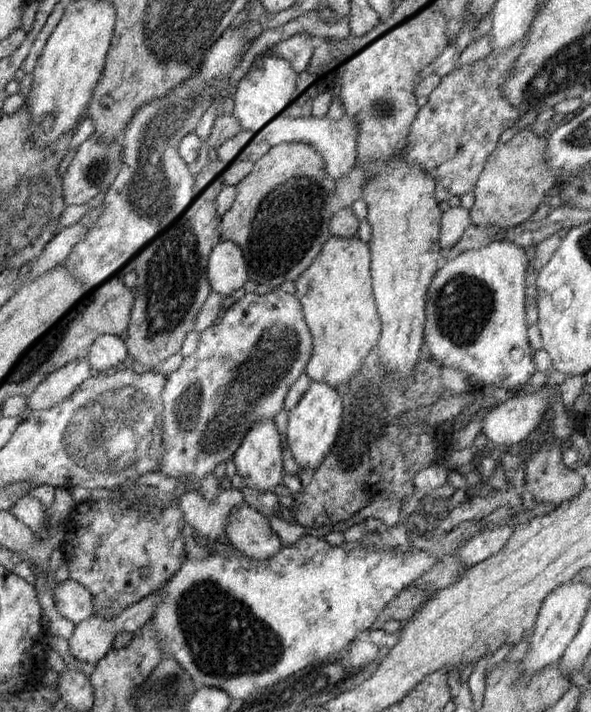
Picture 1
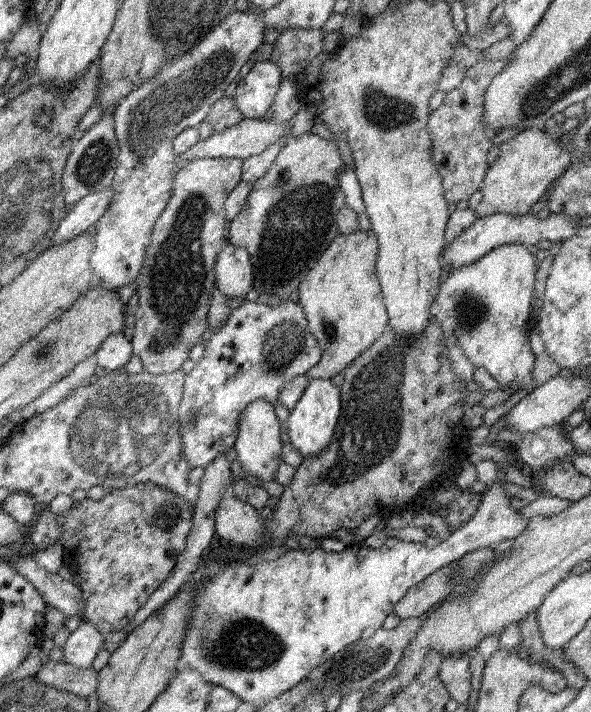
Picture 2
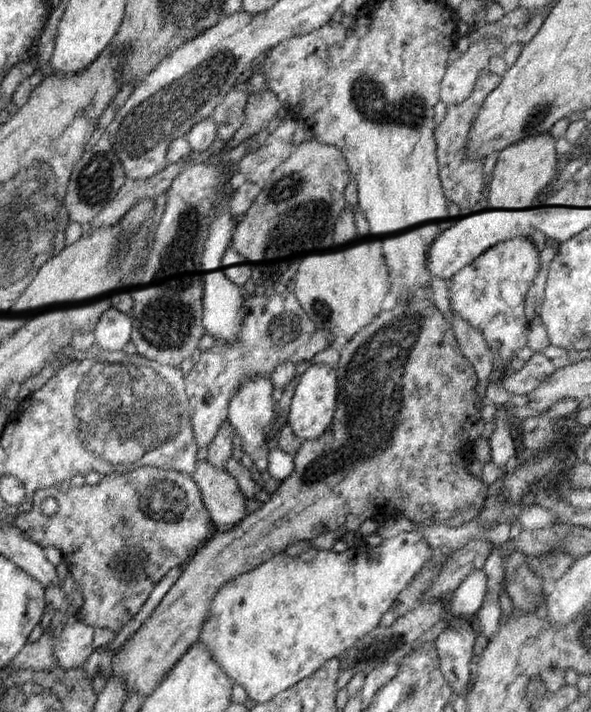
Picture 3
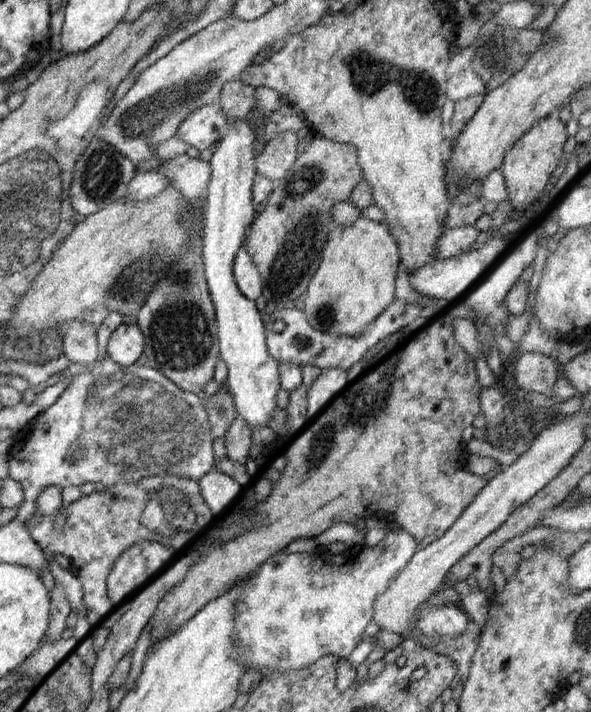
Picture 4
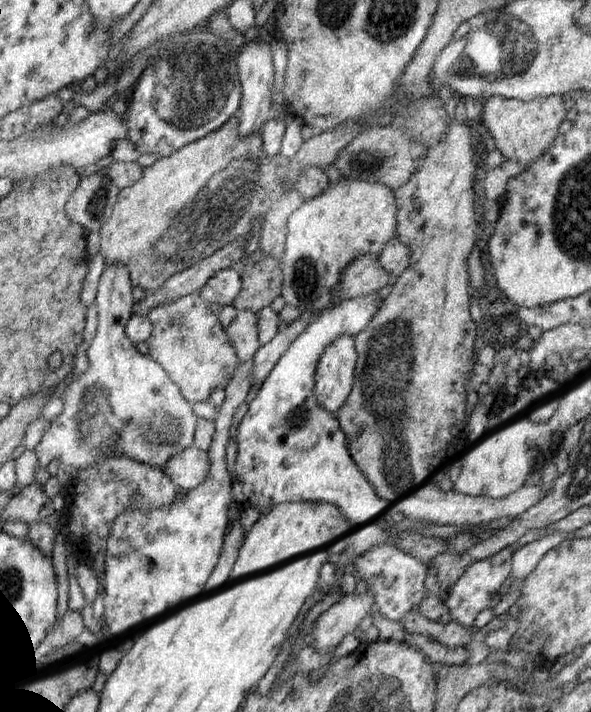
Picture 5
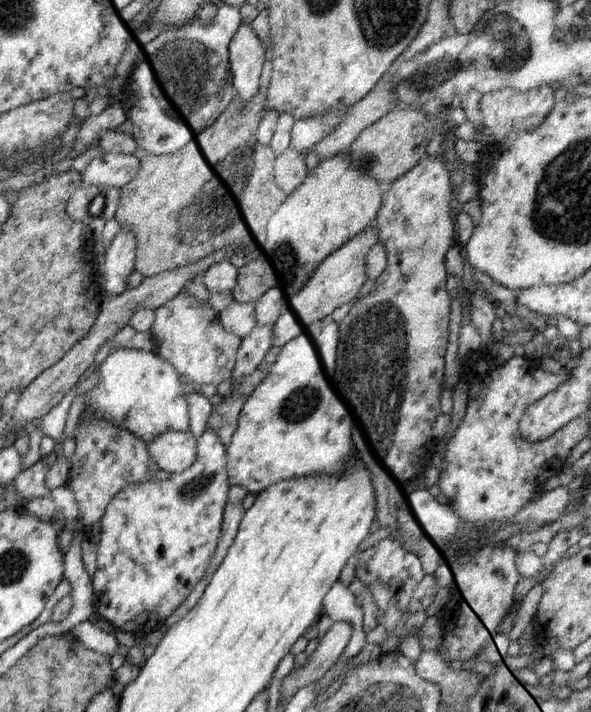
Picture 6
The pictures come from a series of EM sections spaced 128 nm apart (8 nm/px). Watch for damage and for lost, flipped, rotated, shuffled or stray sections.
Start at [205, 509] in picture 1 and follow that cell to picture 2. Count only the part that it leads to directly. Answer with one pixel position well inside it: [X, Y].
[125, 430]

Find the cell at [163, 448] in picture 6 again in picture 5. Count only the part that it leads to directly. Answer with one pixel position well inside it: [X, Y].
[188, 469]

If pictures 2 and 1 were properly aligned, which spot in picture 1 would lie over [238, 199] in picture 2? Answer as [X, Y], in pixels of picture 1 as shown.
[231, 192]

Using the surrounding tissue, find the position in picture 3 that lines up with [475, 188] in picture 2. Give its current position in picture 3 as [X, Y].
[476, 198]

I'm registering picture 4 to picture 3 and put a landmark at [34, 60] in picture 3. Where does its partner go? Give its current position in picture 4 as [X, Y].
[35, 50]

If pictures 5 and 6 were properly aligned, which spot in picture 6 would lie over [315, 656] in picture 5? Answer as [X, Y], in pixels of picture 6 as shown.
[324, 664]

